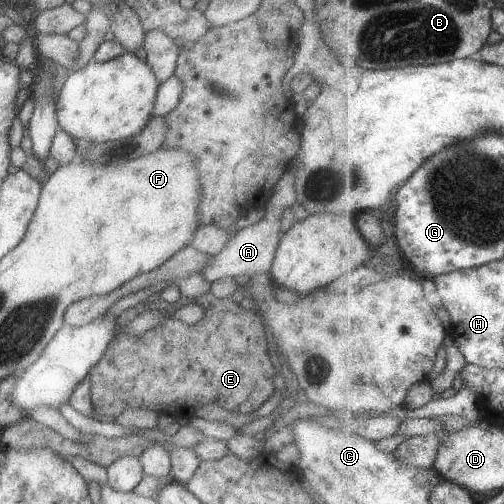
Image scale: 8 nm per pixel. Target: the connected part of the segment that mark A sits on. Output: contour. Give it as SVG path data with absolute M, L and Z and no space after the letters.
M263 217L259 222L245 226L241 230L232 229L231 238L225 248L213 255L213 260L207 268L203 268L200 276L212 283L220 278L235 278L236 276L255 276L259 272L268 272L275 250L281 240L280 222L278 218Z

